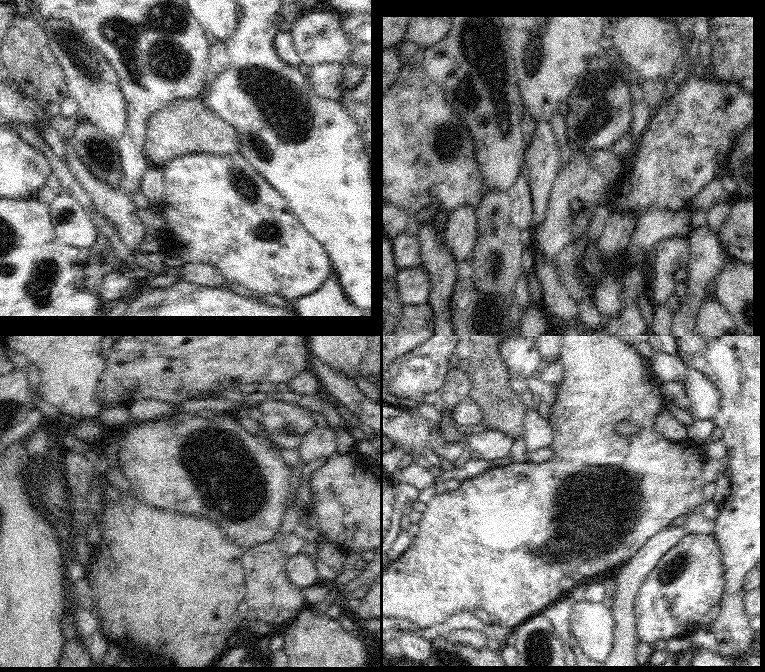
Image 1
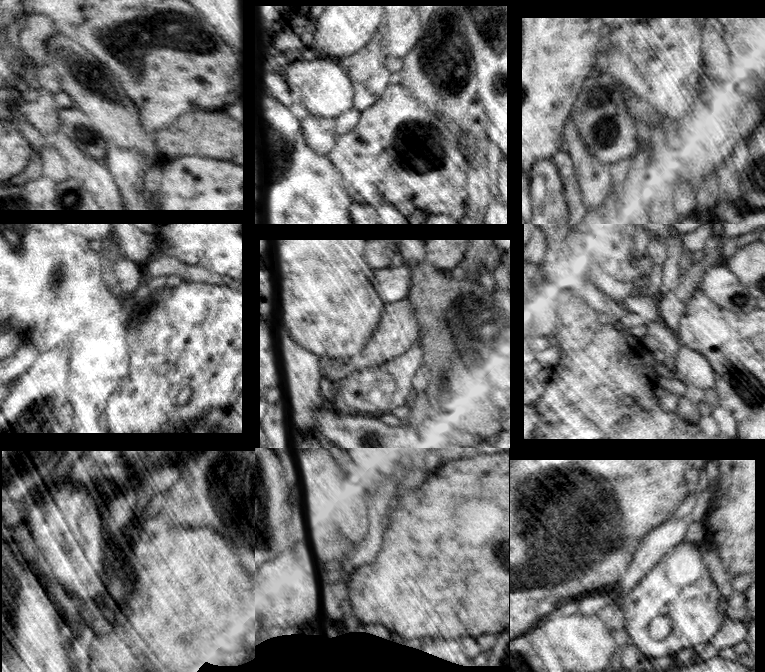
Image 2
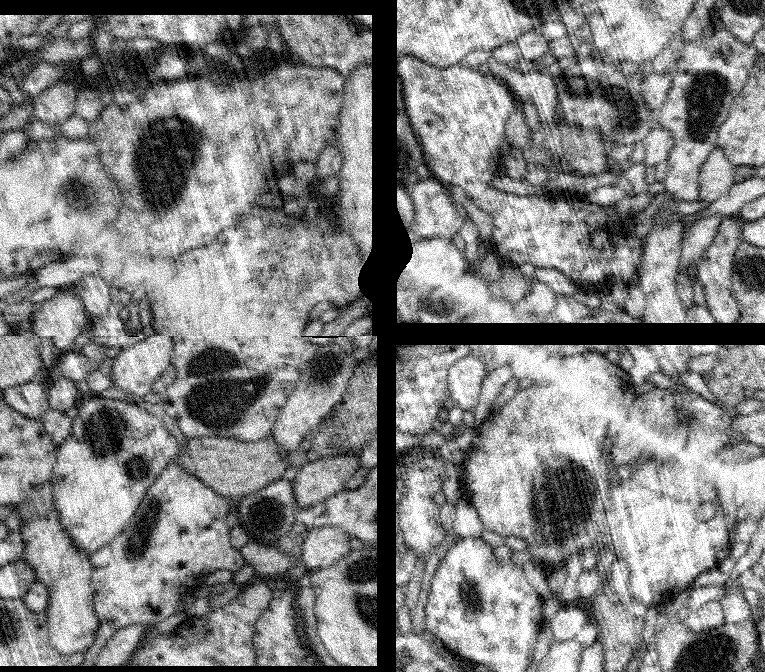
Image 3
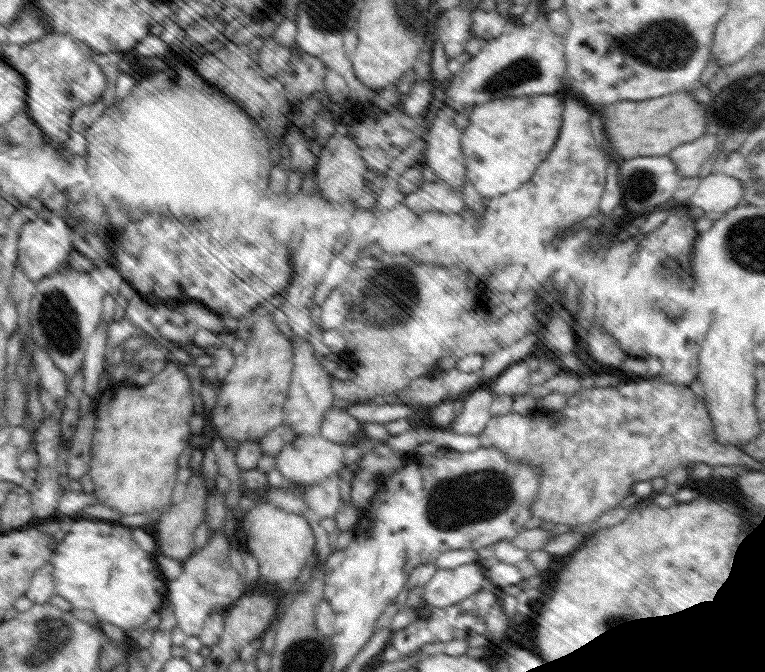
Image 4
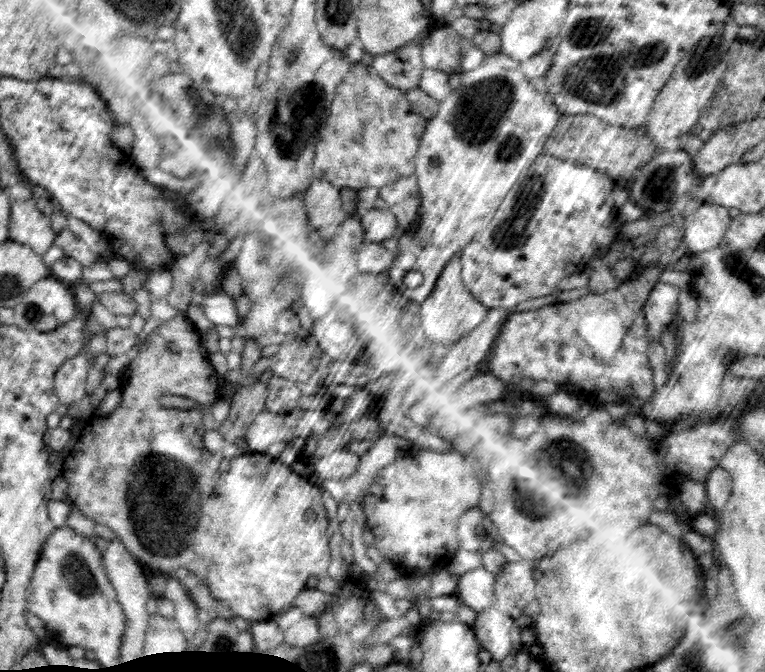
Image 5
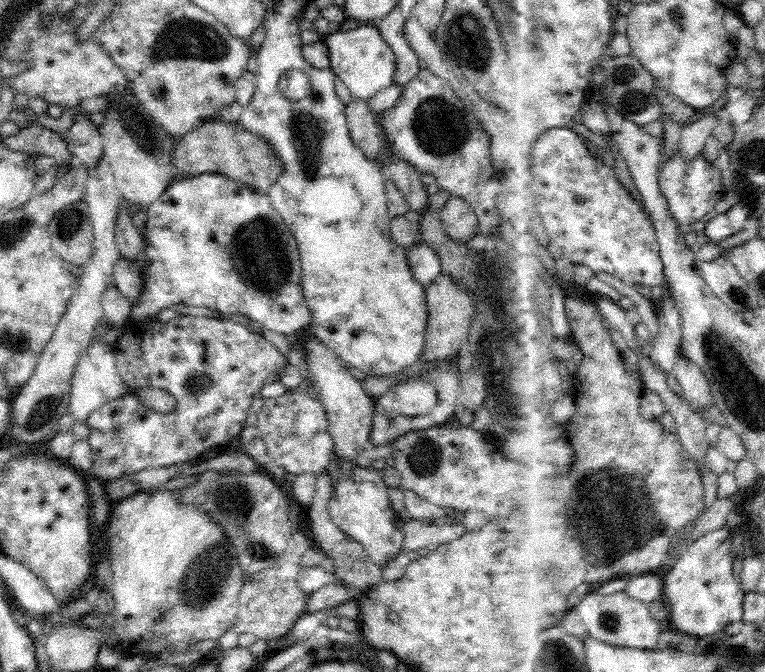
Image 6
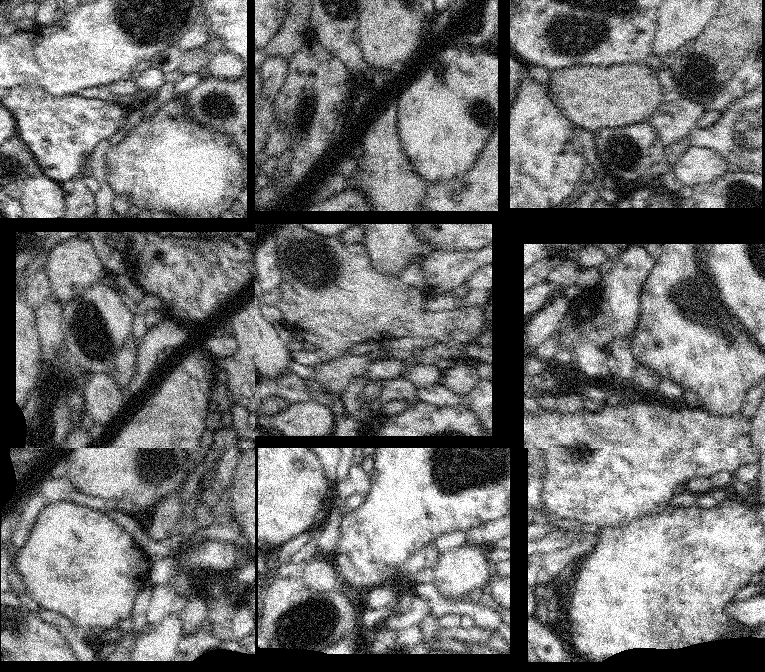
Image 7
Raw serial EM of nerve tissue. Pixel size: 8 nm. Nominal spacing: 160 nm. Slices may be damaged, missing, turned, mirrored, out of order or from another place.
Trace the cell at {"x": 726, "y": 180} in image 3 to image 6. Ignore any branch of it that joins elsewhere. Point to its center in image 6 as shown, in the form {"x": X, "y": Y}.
{"x": 459, "y": 220}

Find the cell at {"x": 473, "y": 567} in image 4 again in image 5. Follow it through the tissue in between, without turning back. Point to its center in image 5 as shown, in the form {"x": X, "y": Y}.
{"x": 449, "y": 650}

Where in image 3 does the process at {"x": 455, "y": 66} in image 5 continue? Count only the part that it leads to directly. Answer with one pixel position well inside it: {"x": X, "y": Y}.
{"x": 74, "y": 367}

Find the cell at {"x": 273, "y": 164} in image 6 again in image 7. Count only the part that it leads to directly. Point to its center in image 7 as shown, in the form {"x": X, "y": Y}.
{"x": 592, "y": 98}

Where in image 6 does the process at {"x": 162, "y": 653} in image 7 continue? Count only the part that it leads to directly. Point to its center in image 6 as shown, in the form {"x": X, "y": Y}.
{"x": 616, "y": 619}

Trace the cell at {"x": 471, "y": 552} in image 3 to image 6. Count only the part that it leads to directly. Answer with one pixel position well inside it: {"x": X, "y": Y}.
{"x": 704, "y": 599}

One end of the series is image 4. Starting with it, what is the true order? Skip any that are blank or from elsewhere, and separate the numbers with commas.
4, 7, 3, 5, 1, 2, 6

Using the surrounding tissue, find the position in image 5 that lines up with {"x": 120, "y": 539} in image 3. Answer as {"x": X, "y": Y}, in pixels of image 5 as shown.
{"x": 498, "y": 214}

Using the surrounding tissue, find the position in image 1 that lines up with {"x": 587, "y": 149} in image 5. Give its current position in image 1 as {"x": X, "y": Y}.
{"x": 175, "y": 132}

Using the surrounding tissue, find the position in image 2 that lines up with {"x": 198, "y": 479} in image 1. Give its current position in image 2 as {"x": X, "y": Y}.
{"x": 211, "y": 500}

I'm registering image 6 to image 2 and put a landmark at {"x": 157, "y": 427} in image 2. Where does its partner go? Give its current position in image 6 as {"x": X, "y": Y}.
{"x": 151, "y": 446}

